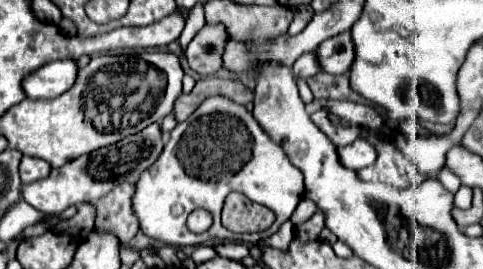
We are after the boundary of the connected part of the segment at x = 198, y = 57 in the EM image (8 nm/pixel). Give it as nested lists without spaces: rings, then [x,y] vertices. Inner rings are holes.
[[[207,26],[195,34],[183,52],[189,68],[199,76],[213,76],[221,70],[221,56],[227,44],[227,32],[223,26]]]

